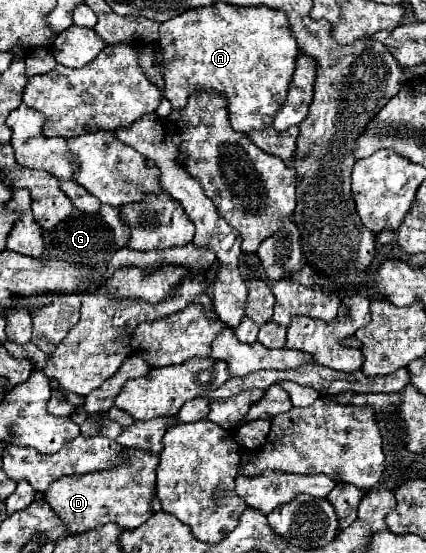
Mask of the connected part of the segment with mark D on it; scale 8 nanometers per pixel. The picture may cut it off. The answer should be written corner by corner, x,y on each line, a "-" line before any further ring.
126,448
128,462
112,468
112,470
98,470
90,474
70,476
56,480
50,484
46,492
46,500
52,510
62,518
70,532
88,532
96,526
116,522
118,526
132,530
144,524
152,514
152,498
156,490
156,466
158,456

